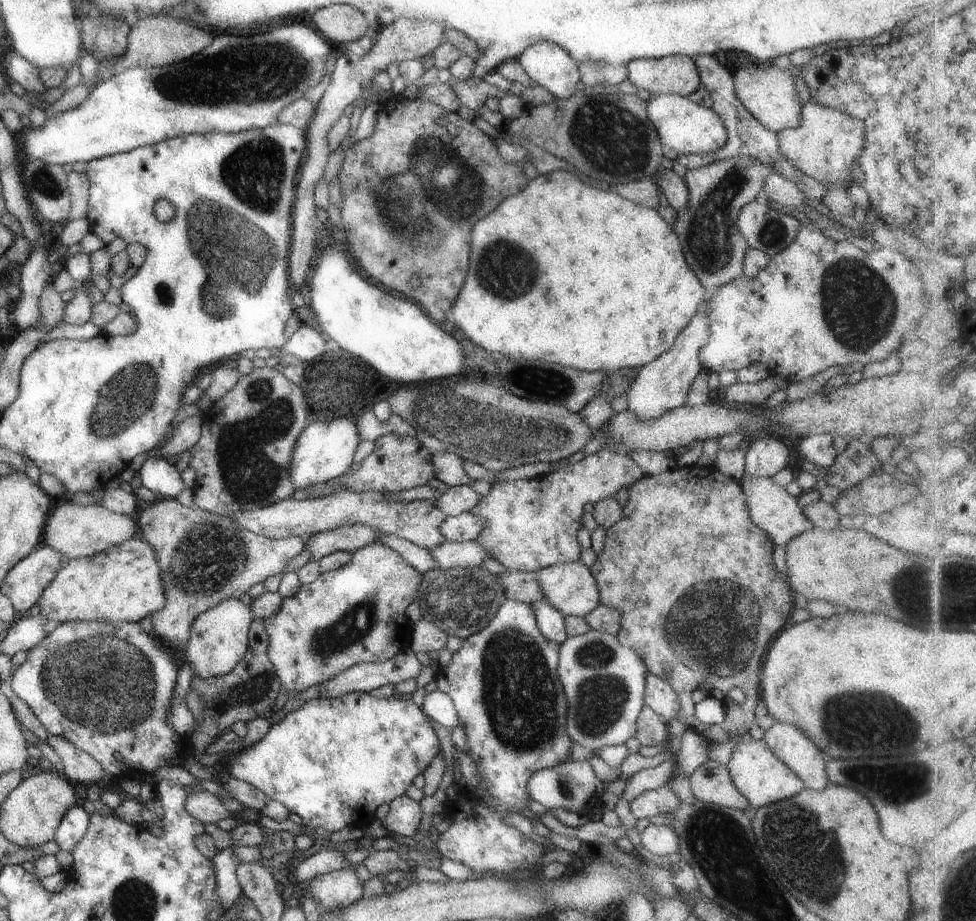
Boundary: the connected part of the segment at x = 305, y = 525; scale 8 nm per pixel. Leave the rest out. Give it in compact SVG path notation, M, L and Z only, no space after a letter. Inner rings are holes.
M343 488L337 490L335 494L327 494L321 498L303 501L289 498L255 510L246 508L231 514L229 518L230 522L239 526L241 530L249 530L249 533L270 539L287 536L307 539L321 531L361 524L381 533L393 534L429 550L446 541L445 536L439 532L439 524L445 517L445 514L429 499L397 502L384 498L381 492L353 492L349 488Z

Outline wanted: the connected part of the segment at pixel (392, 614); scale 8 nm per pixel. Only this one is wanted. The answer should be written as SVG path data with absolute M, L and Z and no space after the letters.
M375 541L352 551L351 558L339 566L339 568L323 573L320 572L319 576L313 579L313 582L300 585L295 594L289 597L282 597L277 614L263 619L265 632L267 632L267 636L269 636L266 650L267 656L273 668L275 668L275 676L279 678L281 690L283 690L283 692L301 692L309 688L309 686L313 686L313 684L320 684L321 682L325 682L325 680L331 680L333 676L337 676L339 672L343 672L343 670L353 666L353 664L382 663L393 655L396 655L400 650L407 650L412 624L407 620L405 608L413 602L413 598L415 598L415 594L417 594L417 584L419 584L419 582L421 582L420 572L417 572L408 562L405 562L405 560L397 554L397 551L393 552L391 548L387 548L387 546L383 546L380 542Z

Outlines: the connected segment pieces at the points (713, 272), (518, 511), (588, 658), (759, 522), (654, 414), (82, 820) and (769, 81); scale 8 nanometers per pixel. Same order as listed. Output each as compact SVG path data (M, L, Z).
M733 156L686 170L683 180L689 198L685 208L676 212L671 230L679 240L687 266L697 276L705 292L741 276L743 258L749 246L733 223L737 220L740 208L762 192L765 176L773 173L775 170L771 166L747 156Z
M602 448L574 464L560 467L539 478L497 481L491 484L487 494L481 495L479 502L469 510L469 514L479 516L487 522L487 526L475 536L475 542L479 542L487 550L487 554L506 571L537 571L557 563L577 562L582 548L575 536L581 527L583 506L587 502L593 504L602 498L615 496L618 490L628 489L642 476L639 466L626 453Z
M590 629L581 635L567 637L559 645L557 676L567 698L565 732L571 742L597 752L603 746L623 744L633 737L639 709L644 705L645 676L648 673L643 660L637 654L633 654L633 650L621 646L616 636Z
M743 476L739 480L741 490L745 494L745 502L749 511L751 522L761 528L763 532L767 532L774 545L787 544L793 536L805 532L812 527L811 522L805 518L802 509L797 506L797 497L789 495L785 491L785 487L775 484L770 478L748 478Z
M700 308L687 326L677 334L667 352L638 368L636 376L627 388L626 410L629 410L637 420L647 422L647 420L657 420L667 410L684 405L690 384L701 370L697 352L707 342L707 336L709 336L709 318L705 310Z
M69 806L63 814L54 832L55 844L61 850L70 852L71 848L81 840L88 825L89 806Z
M771 63L766 66L739 68L731 73L734 81L735 98L745 106L747 112L761 123L763 128L777 133L783 129L799 126L801 102L797 98L794 71L781 70Z

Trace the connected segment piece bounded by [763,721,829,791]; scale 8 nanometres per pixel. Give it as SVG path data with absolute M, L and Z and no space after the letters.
M774 721L764 732L763 740L773 756L787 765L803 781L804 788L819 791L827 786L827 758L801 730L784 722Z

